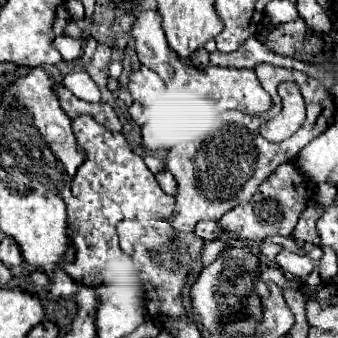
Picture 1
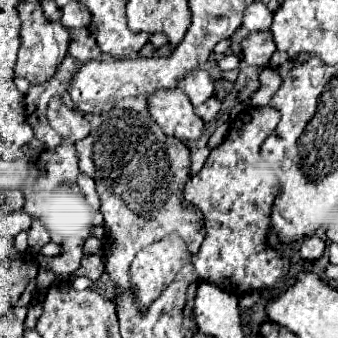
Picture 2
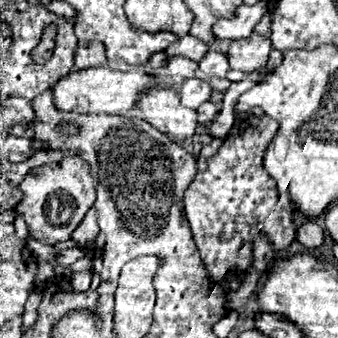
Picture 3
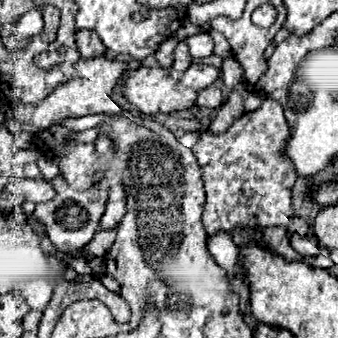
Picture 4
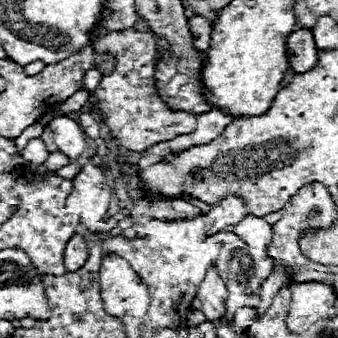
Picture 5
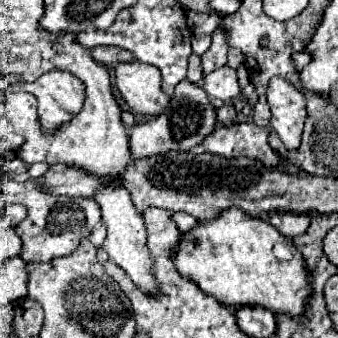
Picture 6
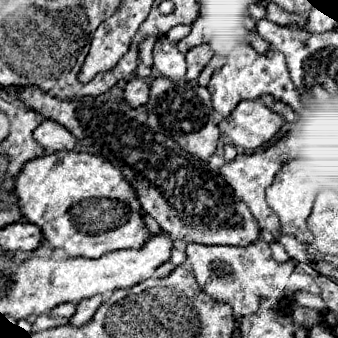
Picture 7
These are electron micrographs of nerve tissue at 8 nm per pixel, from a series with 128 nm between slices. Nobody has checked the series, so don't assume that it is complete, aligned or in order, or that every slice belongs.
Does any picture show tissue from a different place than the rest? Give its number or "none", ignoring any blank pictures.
none

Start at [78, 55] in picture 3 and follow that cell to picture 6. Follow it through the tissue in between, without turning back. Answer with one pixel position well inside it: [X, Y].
[109, 57]

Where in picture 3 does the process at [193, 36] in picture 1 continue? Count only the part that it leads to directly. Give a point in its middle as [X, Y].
[156, 2]

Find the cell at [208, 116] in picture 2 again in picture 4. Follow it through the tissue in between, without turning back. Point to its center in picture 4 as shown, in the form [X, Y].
[210, 98]

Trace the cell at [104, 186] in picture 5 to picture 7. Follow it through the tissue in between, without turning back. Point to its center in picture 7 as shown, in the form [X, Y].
[250, 123]

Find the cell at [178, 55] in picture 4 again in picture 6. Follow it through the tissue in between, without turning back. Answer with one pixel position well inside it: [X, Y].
[195, 75]

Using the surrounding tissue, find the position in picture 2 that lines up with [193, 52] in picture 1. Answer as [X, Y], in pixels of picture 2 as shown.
[155, 48]

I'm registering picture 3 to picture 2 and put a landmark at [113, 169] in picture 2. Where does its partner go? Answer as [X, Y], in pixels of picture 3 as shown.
[109, 175]

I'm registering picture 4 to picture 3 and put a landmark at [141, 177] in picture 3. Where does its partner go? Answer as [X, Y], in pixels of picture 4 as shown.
[153, 178]

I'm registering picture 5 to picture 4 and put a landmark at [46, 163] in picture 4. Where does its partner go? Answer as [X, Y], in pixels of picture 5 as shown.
[187, 303]

